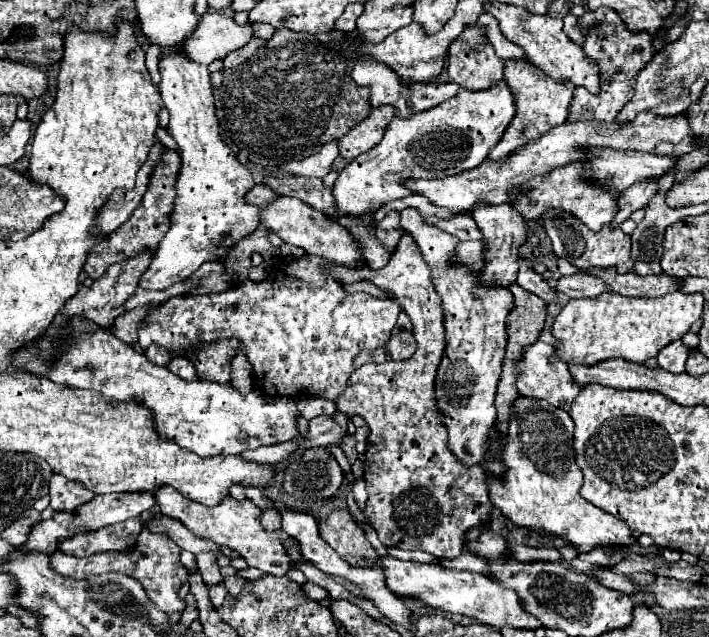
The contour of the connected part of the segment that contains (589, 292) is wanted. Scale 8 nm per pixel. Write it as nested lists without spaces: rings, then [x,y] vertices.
[[[577,272],[573,276],[561,276],[557,280],[555,290],[559,294],[565,294],[569,298],[581,298],[581,296],[597,296],[601,292],[611,292],[609,288],[603,286],[601,280],[593,278],[587,272]]]

